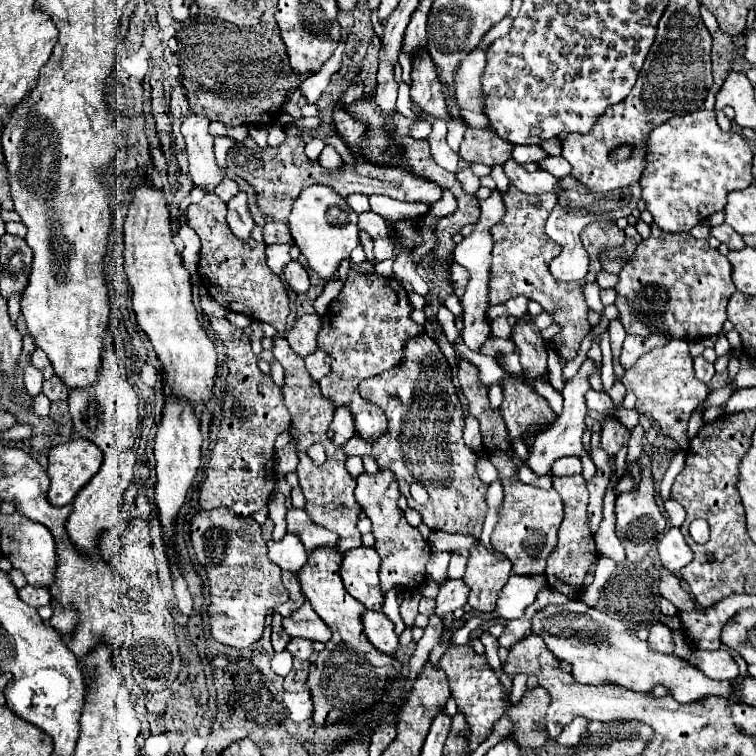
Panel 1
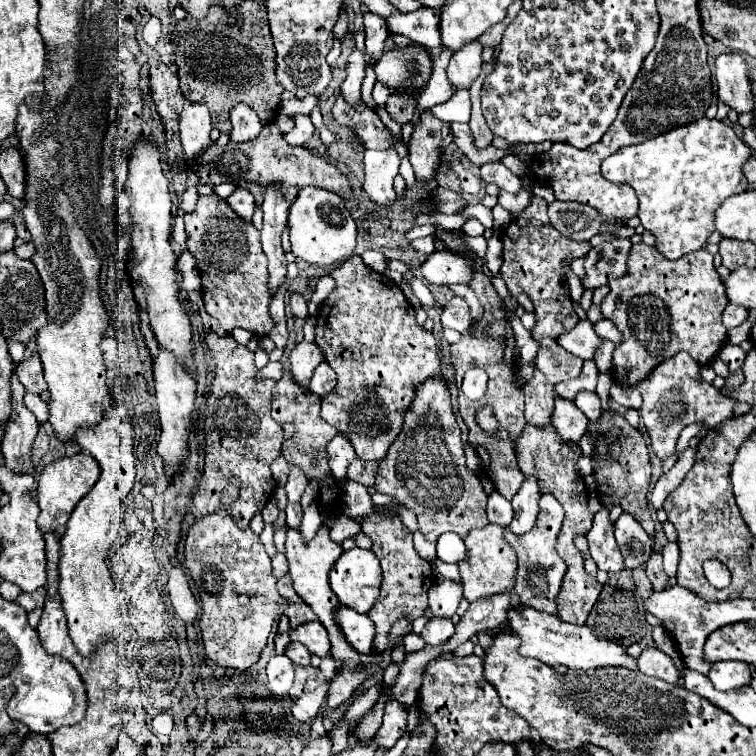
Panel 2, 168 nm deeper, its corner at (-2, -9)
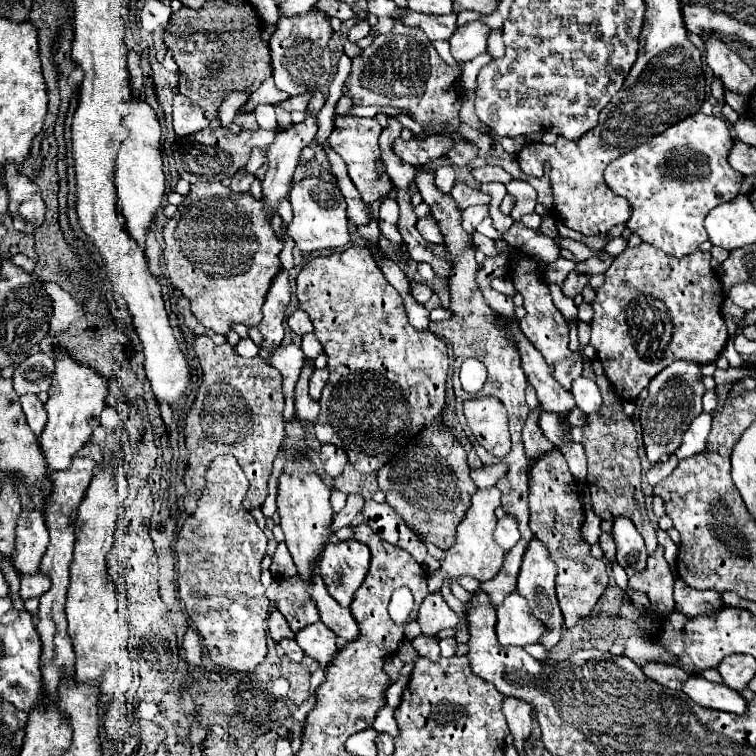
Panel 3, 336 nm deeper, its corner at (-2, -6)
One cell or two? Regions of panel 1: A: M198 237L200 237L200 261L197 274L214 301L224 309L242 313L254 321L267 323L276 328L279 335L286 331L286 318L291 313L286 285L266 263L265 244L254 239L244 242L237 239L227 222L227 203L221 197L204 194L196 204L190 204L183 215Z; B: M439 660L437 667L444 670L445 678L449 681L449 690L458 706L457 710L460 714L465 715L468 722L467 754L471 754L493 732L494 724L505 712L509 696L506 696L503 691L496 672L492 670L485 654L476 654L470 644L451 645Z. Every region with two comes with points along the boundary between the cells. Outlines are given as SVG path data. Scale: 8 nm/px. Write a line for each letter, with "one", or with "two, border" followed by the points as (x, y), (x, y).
A: one
B: one

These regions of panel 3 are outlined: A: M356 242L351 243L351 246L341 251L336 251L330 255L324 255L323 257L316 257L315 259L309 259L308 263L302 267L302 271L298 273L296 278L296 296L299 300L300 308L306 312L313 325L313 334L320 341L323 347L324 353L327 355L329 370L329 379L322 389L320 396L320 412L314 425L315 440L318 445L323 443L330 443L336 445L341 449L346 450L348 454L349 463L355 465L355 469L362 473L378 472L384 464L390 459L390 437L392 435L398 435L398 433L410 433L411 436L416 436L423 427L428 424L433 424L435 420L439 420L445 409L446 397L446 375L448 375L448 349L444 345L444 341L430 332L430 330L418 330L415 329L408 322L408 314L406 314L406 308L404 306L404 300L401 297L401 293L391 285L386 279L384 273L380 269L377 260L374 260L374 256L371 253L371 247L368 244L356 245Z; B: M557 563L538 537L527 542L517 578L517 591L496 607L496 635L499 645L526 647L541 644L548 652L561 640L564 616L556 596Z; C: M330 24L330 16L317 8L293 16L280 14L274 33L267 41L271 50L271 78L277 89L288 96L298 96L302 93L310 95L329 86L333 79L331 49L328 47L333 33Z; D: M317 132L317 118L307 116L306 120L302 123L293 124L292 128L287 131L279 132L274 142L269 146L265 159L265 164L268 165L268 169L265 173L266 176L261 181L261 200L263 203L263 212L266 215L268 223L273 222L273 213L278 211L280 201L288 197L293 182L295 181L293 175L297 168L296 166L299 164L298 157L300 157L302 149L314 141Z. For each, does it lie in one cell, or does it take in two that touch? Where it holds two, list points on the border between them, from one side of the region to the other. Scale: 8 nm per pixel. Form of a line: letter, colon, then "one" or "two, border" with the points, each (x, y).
A: one
B: two, border (516, 592), (525, 599), (531, 612), (547, 630), (540, 639), (541, 643)
C: one
D: one

